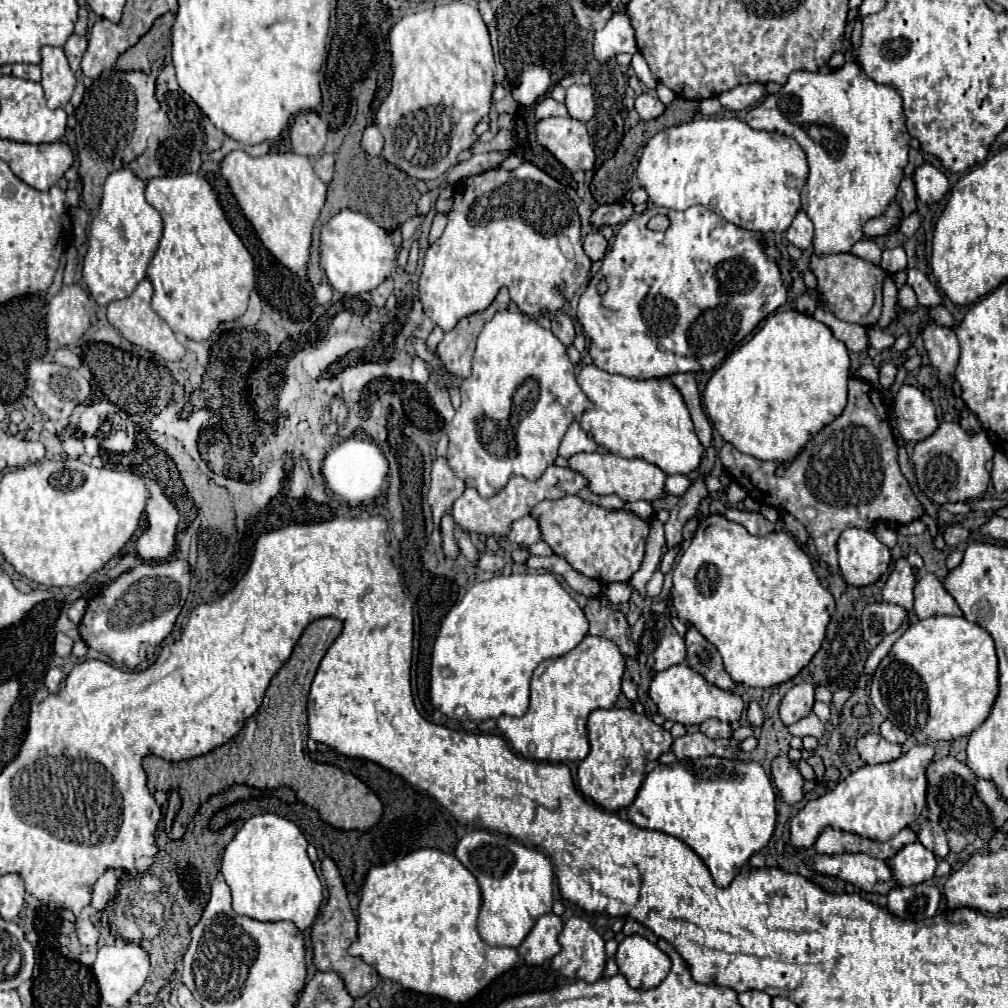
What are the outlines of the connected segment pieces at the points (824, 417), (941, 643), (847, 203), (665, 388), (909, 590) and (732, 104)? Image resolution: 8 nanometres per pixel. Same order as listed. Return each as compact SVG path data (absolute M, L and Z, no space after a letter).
M793 309L791 311L777 311L777 313L769 315L765 319L765 325L711 375L711 379L707 381L705 391L703 391L703 401L705 401L707 417L711 419L713 427L737 451L753 455L753 457L763 459L763 461L787 461L787 459L793 459L797 455L797 451L809 439L813 439L827 423L831 423L831 421L835 421L839 417L839 413L843 411L843 407L847 403L847 379L849 379L849 355L847 355L847 347L833 337L833 333L829 331L829 327L825 327L823 323L819 323L817 319L813 319L811 315L803 315L803 313L793 311Z
M927 617L909 625L871 679L875 709L909 737L953 741L971 735L991 713L999 683L993 637L963 617Z
M845 63L841 69L835 69L835 71L829 71L827 75L825 73L791 73L787 85L781 87L779 93L775 95L767 95L765 101L757 107L753 107L751 111L747 111L745 119L743 119L751 129L763 129L763 131L779 131L783 135L789 135L793 137L801 149L805 151L807 155L807 163L809 163L809 175L807 175L807 181L801 189L801 209L811 217L813 225L815 225L815 237L813 237L813 247L815 247L815 253L819 255L831 255L831 253L847 253L857 241L861 241L863 237L863 223L867 223L869 219L873 217L879 217L887 205L895 199L895 193L899 189L899 183L903 179L903 167L907 165L907 151L909 151L909 133L905 131L905 117L903 117L903 103L901 103L901 97L899 93L895 93L895 89L891 89L889 85L875 85L865 73L863 69L857 65L857 63Z
M583 365L577 383L593 403L593 407L583 413L581 427L585 433L593 435L597 445L607 447L609 453L625 459L645 459L667 475L687 475L699 467L705 449L693 431L687 405L671 381L637 381L605 373L595 365Z
M899 559L883 587L883 599L911 613L913 611L913 587L915 587L915 575L911 571L911 565L907 563L907 559Z
M747 83L747 85L739 85L727 93L719 95L719 101L725 109L731 111L739 111L739 109L747 109L751 107L755 101L759 101L765 95L765 87L761 83Z

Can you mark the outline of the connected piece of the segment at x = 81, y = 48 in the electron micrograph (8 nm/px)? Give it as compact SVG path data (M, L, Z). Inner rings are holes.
M71 35L65 43L65 55L69 59L69 67L73 71L79 71L79 65L81 65L81 59L83 59L83 53L87 49L87 39L85 37L79 37L79 35Z

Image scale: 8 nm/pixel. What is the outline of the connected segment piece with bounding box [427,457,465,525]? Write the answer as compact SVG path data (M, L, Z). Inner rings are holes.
M437 457L431 469L431 489L429 489L429 505L433 509L433 521L439 525L443 513L451 509L453 501L465 491L465 481L455 475L445 457Z

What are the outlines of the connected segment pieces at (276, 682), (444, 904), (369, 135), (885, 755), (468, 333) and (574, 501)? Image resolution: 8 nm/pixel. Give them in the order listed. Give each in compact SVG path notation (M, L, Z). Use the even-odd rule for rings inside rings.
M323 617L315 619L303 631L289 661L271 679L271 685L263 697L259 711L245 721L243 729L231 743L225 743L201 757L177 763L154 755L147 755L143 759L143 769L149 779L147 787L151 793L159 789L175 789L181 795L183 805L175 817L173 829L185 829L211 795L217 795L235 783L245 783L257 789L289 787L295 791L301 803L313 807L325 823L337 829L367 831L379 821L383 805L363 781L359 781L351 773L341 771L335 765L318 763L307 756L307 695L323 655L333 645L341 629L343 623L339 619Z
M417 849L387 865L375 865L365 877L357 907L357 941L349 947L353 957L363 959L381 977L403 985L409 991L435 995L453 1003L473 999L497 975L517 965L517 951L511 947L491 947L477 933L477 913L481 891L477 879L459 863L455 855L439 849Z
M369 125L365 131L363 131L363 149L369 153L369 155L381 155L383 153L383 135L381 131L377 129L377 125Z
M865 735L857 739L857 751L865 763L877 765L897 759L901 755L901 745L889 743L881 735Z
M503 287L503 289L499 289L495 301L485 311L463 317L455 329L445 333L443 341L437 345L437 355L451 375L455 375L457 379L465 379L471 375L477 335L481 333L483 325L487 321L491 321L491 317L495 313L505 311L509 307L509 303L511 303L509 293Z
M567 495L555 501L541 501L531 509L541 529L541 539L567 563L603 585L629 581L639 569L649 537L649 523L629 511L611 511L583 501L579 495Z

